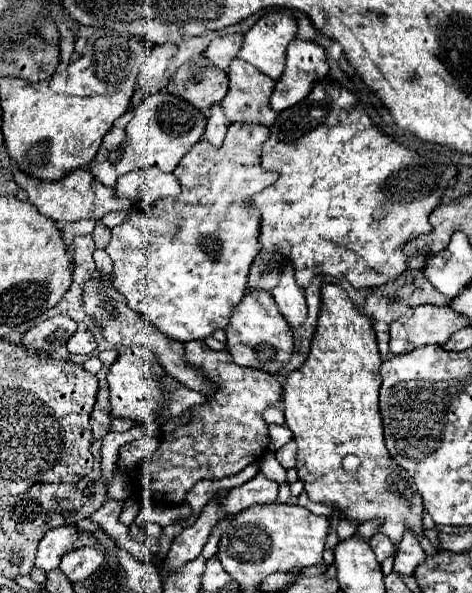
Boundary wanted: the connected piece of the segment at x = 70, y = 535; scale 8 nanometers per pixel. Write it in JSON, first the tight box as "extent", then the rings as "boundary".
{"extent":[35,525,93,573],"boundary":[[[63,525],[63,527],[47,531],[47,535],[41,539],[37,555],[35,555],[35,567],[39,567],[45,573],[57,569],[63,553],[69,551],[73,545],[77,545],[75,537],[81,537],[81,545],[93,543],[93,539],[87,535],[87,531],[79,531],[73,525]]]}

